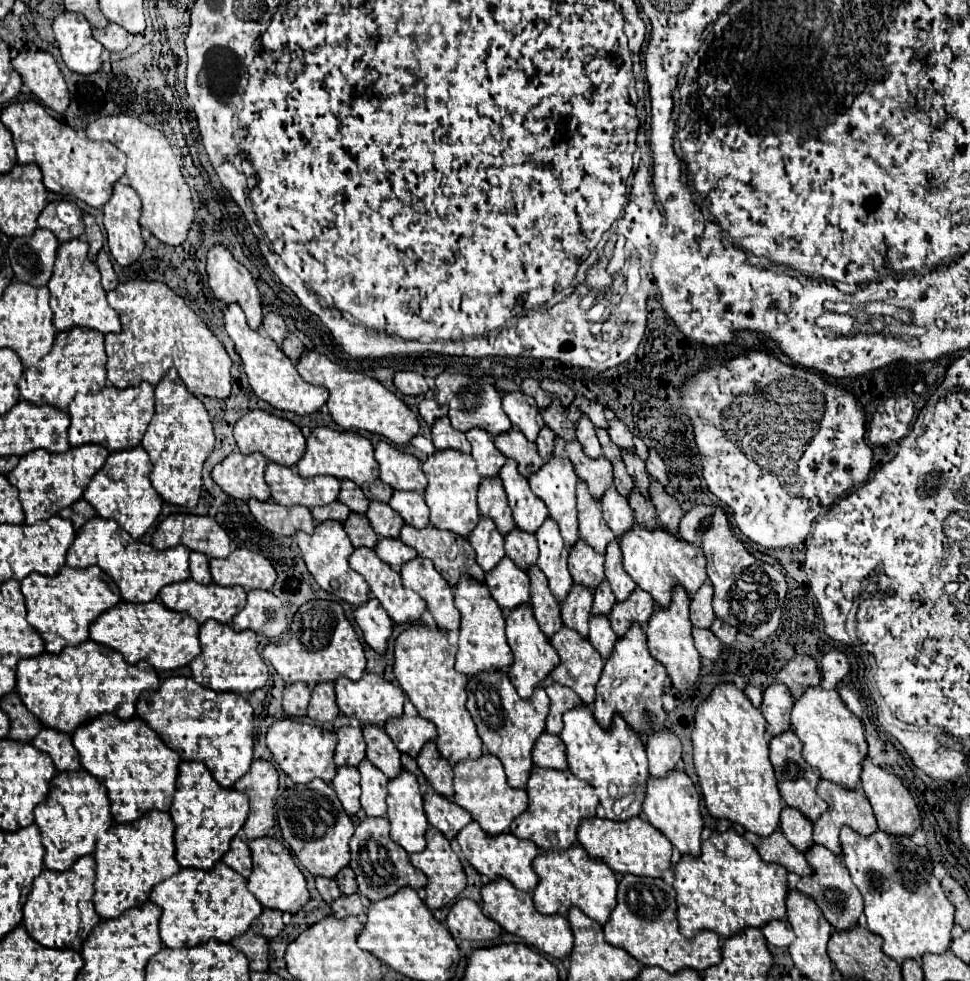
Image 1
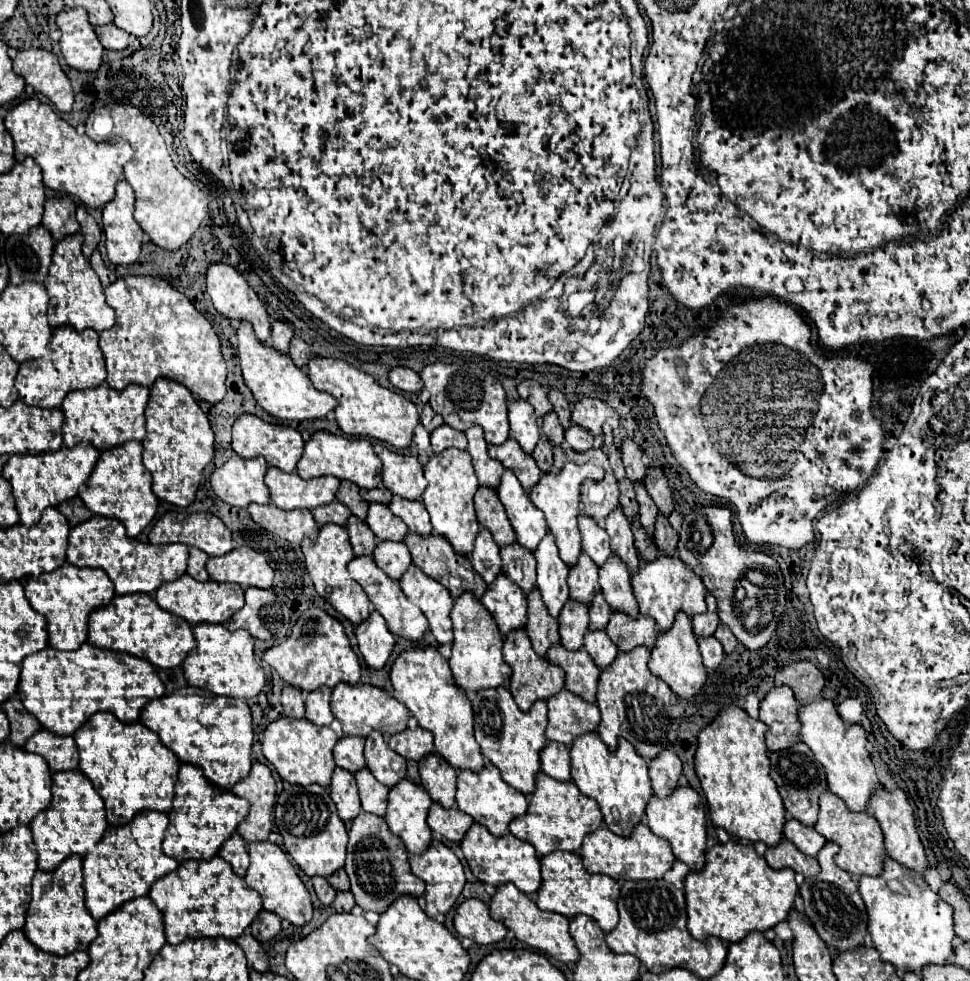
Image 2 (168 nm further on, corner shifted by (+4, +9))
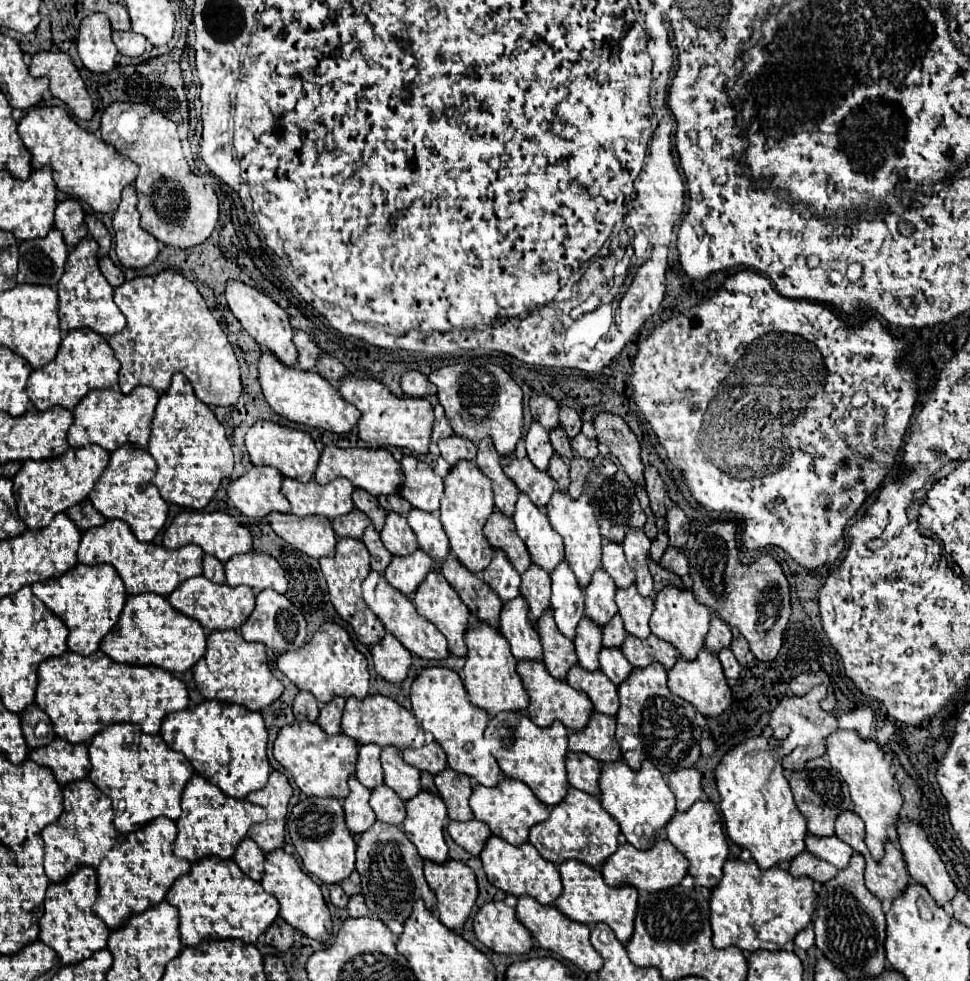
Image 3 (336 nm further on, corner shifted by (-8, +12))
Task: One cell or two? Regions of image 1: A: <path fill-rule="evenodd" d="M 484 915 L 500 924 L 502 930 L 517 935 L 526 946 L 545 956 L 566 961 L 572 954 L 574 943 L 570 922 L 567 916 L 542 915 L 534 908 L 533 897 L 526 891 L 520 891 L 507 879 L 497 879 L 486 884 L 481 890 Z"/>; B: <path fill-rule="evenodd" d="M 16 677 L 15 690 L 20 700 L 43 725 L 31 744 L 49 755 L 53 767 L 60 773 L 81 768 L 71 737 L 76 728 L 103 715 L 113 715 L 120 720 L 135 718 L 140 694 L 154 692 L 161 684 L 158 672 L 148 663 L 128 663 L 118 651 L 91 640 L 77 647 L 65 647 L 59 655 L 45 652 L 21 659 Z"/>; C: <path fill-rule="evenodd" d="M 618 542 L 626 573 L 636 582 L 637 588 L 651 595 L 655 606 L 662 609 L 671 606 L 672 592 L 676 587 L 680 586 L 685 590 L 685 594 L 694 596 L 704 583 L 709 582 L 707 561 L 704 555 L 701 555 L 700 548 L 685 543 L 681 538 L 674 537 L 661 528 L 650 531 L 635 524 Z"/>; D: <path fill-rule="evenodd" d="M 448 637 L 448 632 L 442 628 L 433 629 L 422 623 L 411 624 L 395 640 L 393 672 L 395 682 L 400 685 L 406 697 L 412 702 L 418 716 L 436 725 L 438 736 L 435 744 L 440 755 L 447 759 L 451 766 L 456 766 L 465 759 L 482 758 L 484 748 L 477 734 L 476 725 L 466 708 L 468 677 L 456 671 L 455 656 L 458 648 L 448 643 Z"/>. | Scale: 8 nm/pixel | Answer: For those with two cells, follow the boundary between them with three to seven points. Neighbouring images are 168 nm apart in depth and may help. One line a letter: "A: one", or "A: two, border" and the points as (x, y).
A: one
B: two, border (43, 726), (57, 730), (70, 734)
C: one
D: one

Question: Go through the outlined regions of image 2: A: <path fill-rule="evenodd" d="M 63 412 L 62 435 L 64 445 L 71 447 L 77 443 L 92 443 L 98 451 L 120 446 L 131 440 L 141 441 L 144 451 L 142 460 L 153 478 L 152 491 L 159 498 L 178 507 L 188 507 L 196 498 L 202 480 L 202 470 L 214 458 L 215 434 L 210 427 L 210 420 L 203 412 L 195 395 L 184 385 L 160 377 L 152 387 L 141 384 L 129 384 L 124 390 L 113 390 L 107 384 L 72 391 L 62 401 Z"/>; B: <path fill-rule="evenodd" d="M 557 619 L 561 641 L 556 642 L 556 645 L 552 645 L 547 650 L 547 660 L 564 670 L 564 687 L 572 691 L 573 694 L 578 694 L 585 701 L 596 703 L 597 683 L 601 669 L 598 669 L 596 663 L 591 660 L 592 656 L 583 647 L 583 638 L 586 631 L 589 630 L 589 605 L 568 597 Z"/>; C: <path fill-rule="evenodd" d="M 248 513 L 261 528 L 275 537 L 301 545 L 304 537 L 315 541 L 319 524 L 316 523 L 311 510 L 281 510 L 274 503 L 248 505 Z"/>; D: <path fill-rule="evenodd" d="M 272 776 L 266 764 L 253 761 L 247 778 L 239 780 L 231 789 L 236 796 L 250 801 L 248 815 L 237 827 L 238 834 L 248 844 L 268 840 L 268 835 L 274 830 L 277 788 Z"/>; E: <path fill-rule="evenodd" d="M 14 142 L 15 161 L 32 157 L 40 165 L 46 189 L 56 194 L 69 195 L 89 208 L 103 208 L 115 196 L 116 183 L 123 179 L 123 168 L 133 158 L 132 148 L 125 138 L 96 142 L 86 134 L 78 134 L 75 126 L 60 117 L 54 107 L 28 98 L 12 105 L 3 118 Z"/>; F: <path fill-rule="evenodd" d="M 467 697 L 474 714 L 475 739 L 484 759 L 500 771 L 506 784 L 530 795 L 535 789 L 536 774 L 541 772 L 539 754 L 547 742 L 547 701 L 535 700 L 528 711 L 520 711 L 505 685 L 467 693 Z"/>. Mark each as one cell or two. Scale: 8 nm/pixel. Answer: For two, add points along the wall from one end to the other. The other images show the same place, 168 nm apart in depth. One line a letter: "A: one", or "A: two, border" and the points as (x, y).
A: two, border (150, 388), (144, 411), (145, 434), (140, 440)
B: two, border (561, 640), (568, 649), (583, 647)
C: one
D: one
E: one
F: one

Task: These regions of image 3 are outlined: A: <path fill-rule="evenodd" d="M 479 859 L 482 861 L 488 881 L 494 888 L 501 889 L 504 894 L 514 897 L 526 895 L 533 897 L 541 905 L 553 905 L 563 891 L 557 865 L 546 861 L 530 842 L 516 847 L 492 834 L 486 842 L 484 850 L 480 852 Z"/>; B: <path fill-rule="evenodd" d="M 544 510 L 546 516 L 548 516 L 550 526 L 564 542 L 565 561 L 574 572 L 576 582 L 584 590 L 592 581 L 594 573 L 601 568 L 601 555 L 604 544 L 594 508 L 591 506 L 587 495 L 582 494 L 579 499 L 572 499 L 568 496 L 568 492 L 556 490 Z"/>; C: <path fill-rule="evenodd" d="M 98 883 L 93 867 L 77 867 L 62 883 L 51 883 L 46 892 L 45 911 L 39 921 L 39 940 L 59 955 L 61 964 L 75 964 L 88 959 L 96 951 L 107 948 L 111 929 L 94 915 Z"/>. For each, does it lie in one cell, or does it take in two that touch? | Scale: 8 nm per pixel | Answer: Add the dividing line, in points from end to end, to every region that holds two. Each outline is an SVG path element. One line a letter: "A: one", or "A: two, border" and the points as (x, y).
A: one
B: one
C: one

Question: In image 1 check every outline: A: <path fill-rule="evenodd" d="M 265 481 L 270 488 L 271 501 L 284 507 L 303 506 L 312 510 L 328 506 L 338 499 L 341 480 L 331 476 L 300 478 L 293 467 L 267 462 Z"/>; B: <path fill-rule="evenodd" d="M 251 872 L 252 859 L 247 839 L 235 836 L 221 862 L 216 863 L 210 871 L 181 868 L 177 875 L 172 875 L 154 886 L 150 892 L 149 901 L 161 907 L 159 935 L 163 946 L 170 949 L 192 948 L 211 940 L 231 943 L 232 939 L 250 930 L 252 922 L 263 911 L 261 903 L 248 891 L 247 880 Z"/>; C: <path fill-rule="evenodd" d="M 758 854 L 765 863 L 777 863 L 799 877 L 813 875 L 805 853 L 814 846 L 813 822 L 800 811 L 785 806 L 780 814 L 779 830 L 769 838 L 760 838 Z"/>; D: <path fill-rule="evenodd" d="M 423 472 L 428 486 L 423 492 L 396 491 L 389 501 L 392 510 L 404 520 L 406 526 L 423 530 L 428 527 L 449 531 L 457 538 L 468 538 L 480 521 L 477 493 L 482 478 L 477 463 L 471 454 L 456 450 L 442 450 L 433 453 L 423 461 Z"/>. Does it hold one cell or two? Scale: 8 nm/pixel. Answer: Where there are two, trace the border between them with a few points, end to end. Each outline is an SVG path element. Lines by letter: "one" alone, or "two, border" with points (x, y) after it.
A: one
B: two, border (221, 862), (225, 862), (247, 879)
C: two, border (778, 830), (790, 843), (804, 854)
D: two, border (423, 492), (422, 496), (428, 508), (429, 523)

